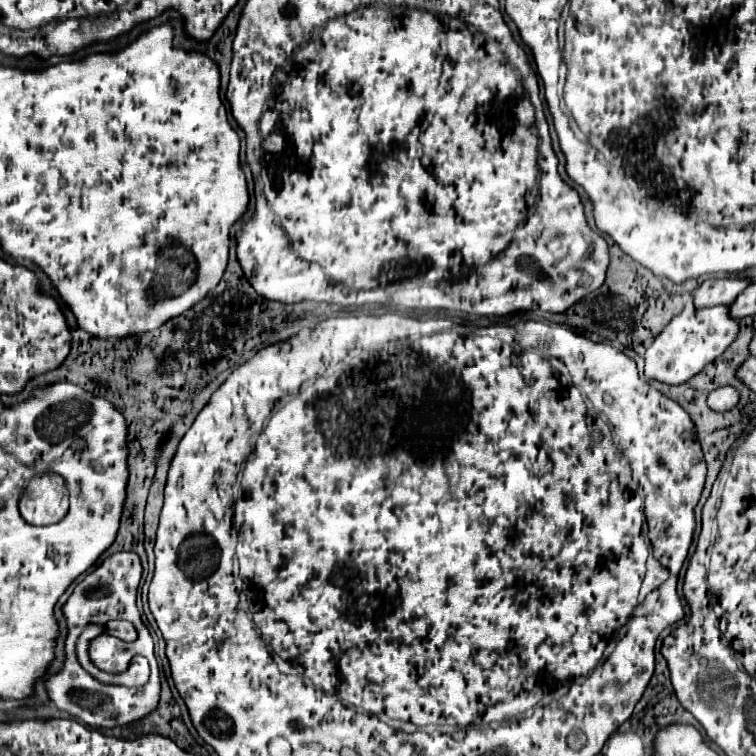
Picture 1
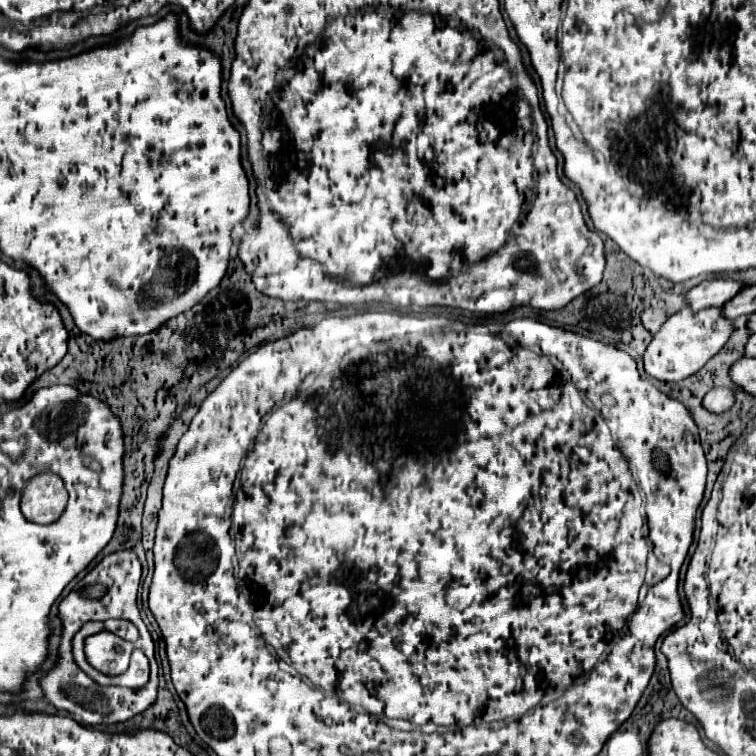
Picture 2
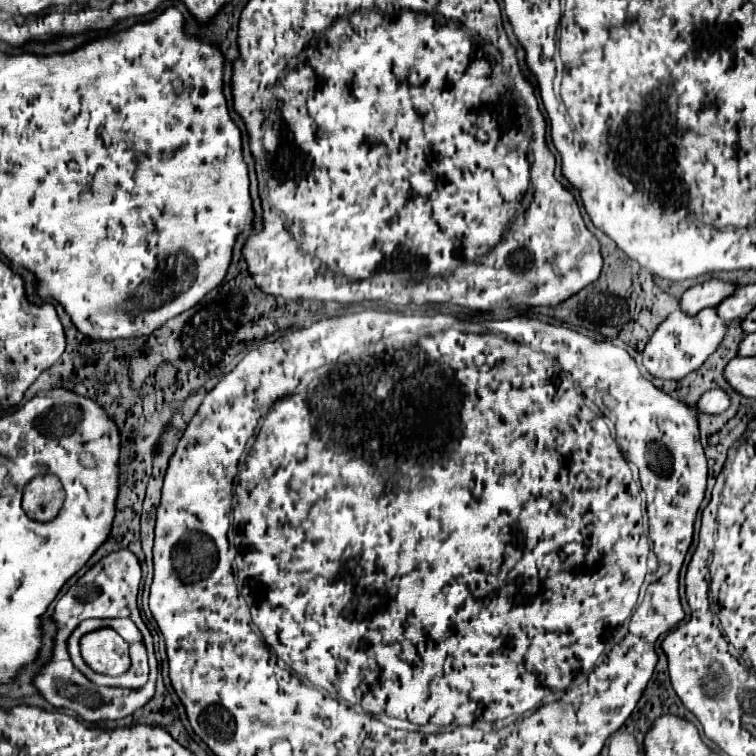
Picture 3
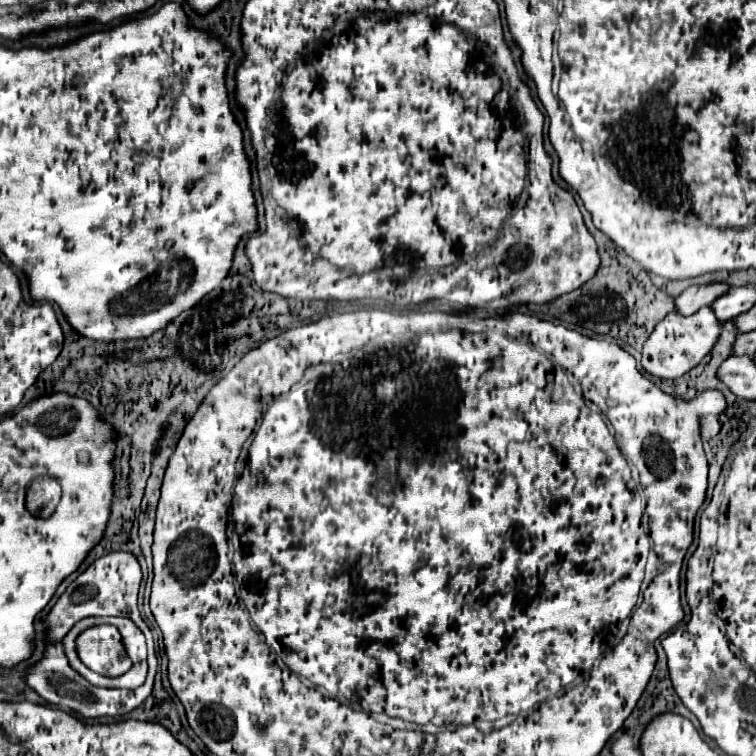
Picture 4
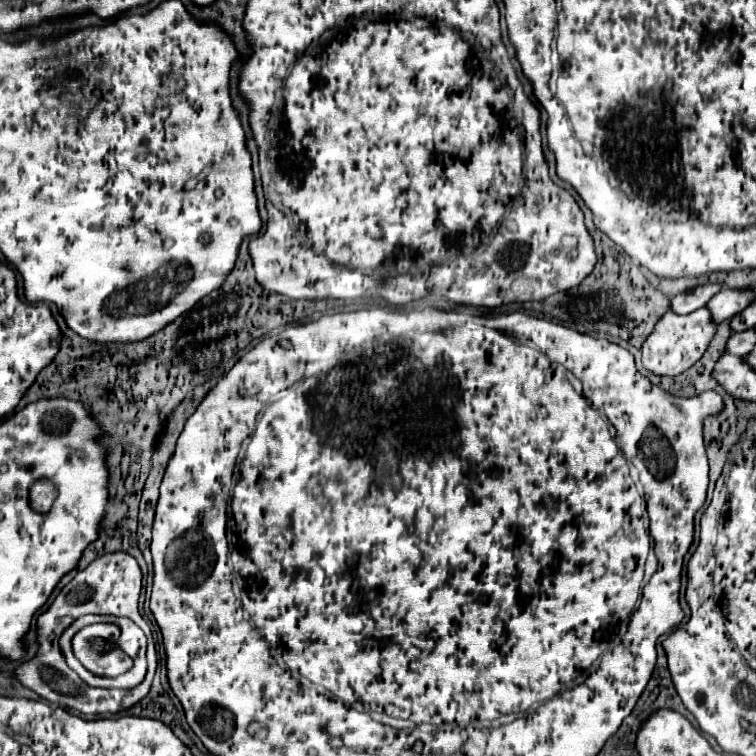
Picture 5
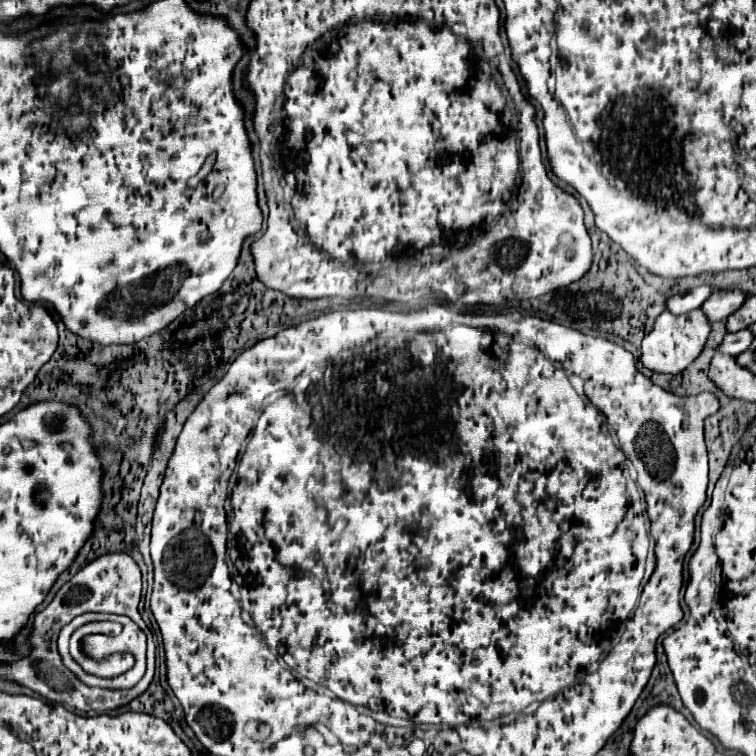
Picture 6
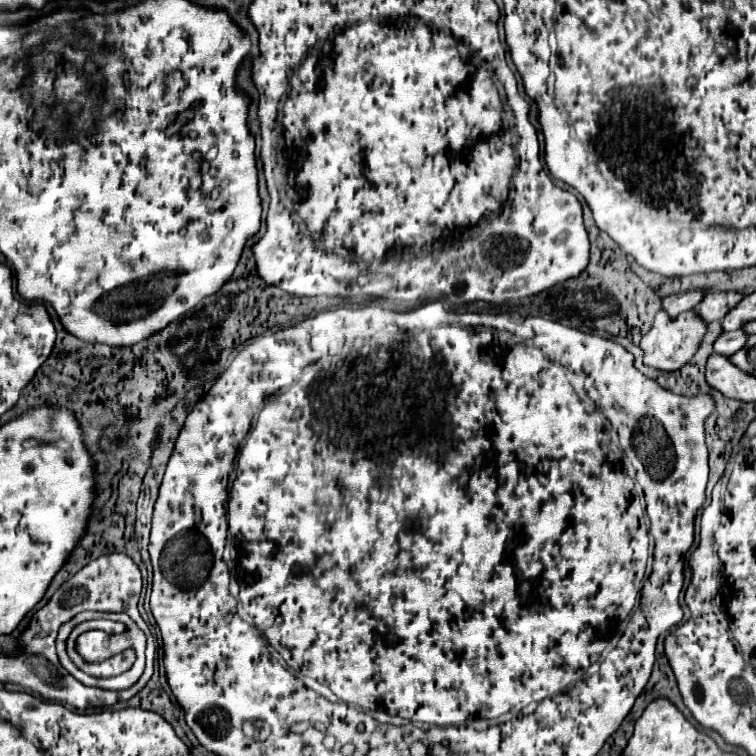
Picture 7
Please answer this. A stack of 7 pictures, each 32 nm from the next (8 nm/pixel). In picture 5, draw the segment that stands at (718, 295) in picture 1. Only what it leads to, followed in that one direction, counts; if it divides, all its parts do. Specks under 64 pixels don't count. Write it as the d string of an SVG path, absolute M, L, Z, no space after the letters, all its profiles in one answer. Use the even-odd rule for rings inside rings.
M702 284L702 286L688 288L686 292L672 298L672 312L690 314L690 312L706 306L710 302L710 298L714 294L718 294L720 290L722 290L720 284Z

